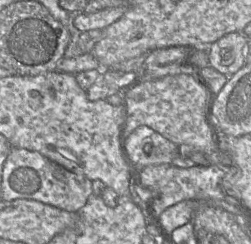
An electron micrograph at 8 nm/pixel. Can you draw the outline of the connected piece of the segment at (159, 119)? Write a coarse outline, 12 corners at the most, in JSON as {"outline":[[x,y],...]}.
{"outline":[[180,73],[124,89],[125,134],[148,126],[226,173],[207,92]]}

